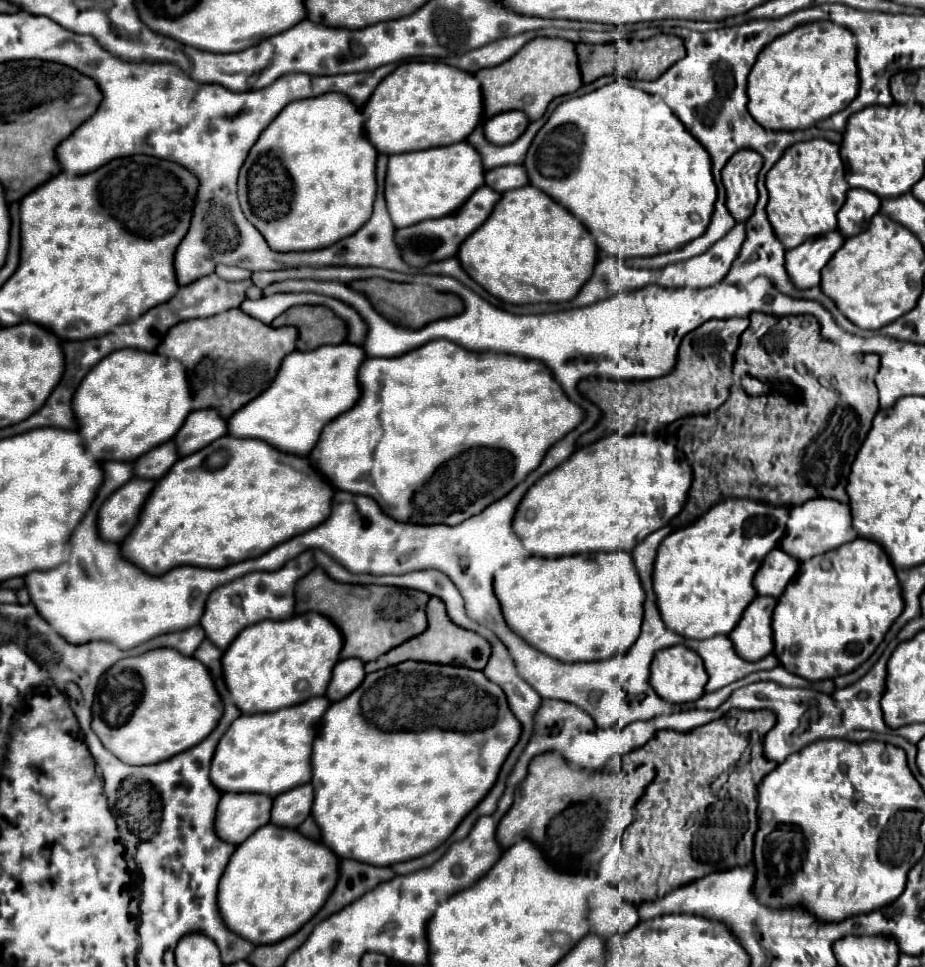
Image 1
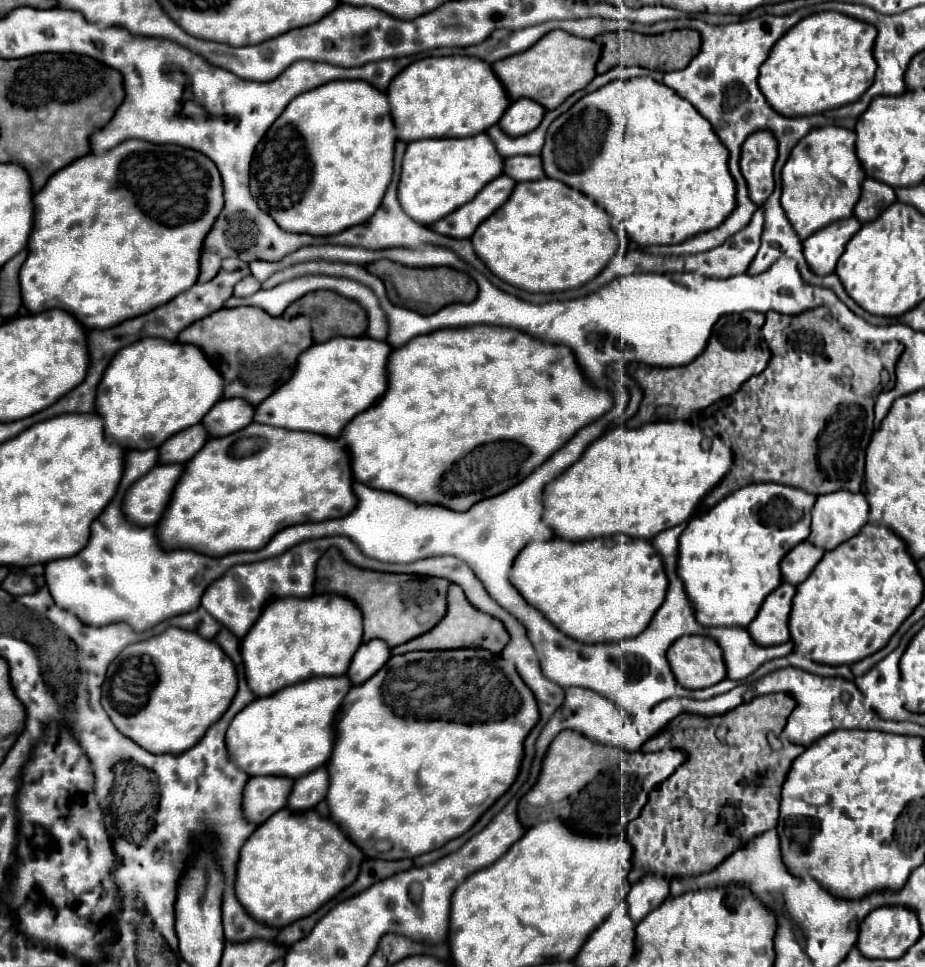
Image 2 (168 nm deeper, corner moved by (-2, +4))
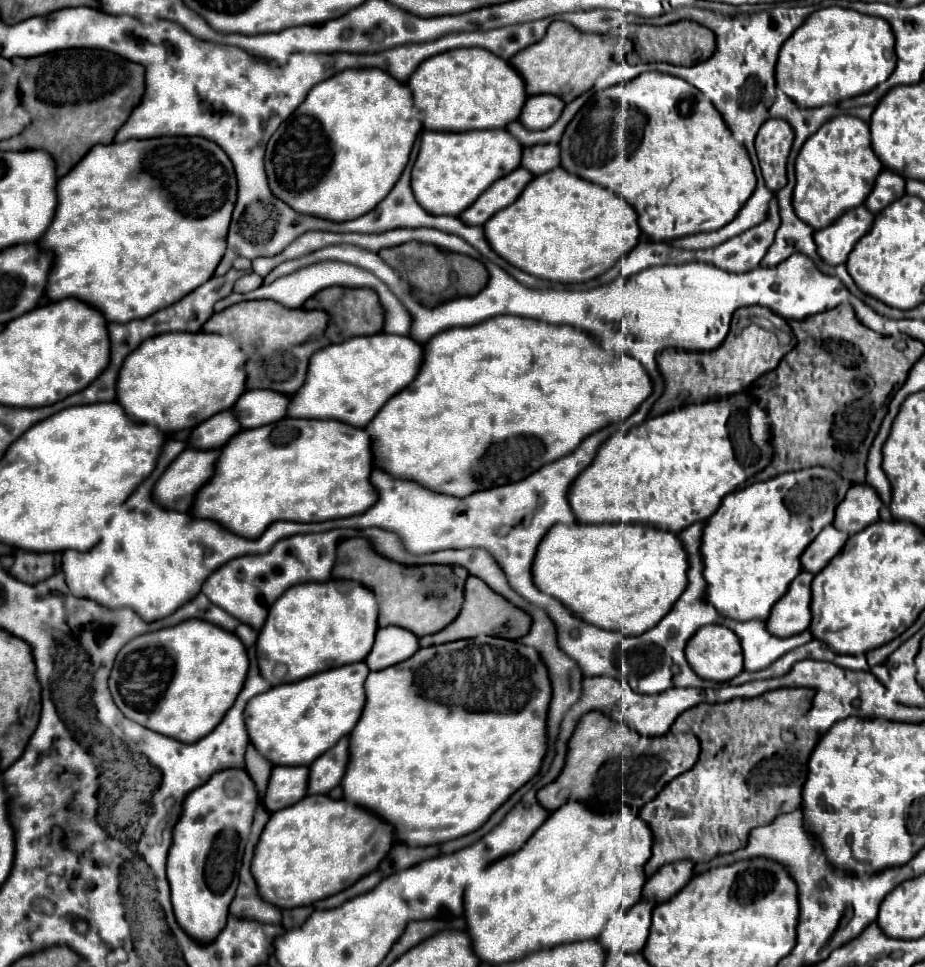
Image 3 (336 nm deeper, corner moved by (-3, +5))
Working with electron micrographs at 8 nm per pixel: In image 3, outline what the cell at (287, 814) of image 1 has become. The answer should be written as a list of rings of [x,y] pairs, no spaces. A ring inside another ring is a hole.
[[[344,736],[336,746],[332,746],[332,750],[328,750],[328,754],[322,754],[316,762],[312,762],[308,794],[328,794],[340,784],[350,758],[348,746],[350,736]]]

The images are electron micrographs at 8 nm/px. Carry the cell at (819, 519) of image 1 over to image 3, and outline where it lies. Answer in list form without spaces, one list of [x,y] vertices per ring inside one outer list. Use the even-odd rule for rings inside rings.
[[[854,484],[848,490],[844,502],[840,502],[836,508],[834,526],[846,534],[856,534],[872,522],[880,520],[880,508],[882,500],[876,490],[872,490],[872,486]]]

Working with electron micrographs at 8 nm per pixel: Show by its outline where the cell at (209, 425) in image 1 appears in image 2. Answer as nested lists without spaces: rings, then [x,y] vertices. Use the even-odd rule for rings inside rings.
[[[221,399],[203,417],[201,425],[209,437],[223,437],[247,427],[253,421],[253,407],[243,399]]]

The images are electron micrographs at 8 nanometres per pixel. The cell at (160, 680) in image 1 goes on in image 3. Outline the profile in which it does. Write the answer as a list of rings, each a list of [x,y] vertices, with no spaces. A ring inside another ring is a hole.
[[[190,618],[172,628],[162,628],[130,640],[116,656],[110,676],[110,692],[116,706],[130,720],[180,742],[196,742],[210,734],[232,708],[244,686],[248,666],[248,652],[234,632],[228,632],[212,622]]]

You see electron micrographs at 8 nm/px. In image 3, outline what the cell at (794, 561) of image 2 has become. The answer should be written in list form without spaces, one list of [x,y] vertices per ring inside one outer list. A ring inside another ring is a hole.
[[[826,526],[802,554],[804,570],[818,574],[844,548],[846,540],[848,534],[838,532],[834,526]]]

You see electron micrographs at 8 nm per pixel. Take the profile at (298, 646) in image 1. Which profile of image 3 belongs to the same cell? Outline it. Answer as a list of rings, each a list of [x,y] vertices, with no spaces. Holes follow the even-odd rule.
[[[352,580],[296,584],[274,602],[260,630],[256,642],[260,672],[278,686],[360,662],[372,650],[376,630],[378,602],[366,586]]]

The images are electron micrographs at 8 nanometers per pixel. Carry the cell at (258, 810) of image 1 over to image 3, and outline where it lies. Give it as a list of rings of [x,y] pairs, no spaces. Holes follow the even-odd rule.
[[[276,766],[266,792],[266,808],[270,812],[296,804],[306,796],[308,766]]]

